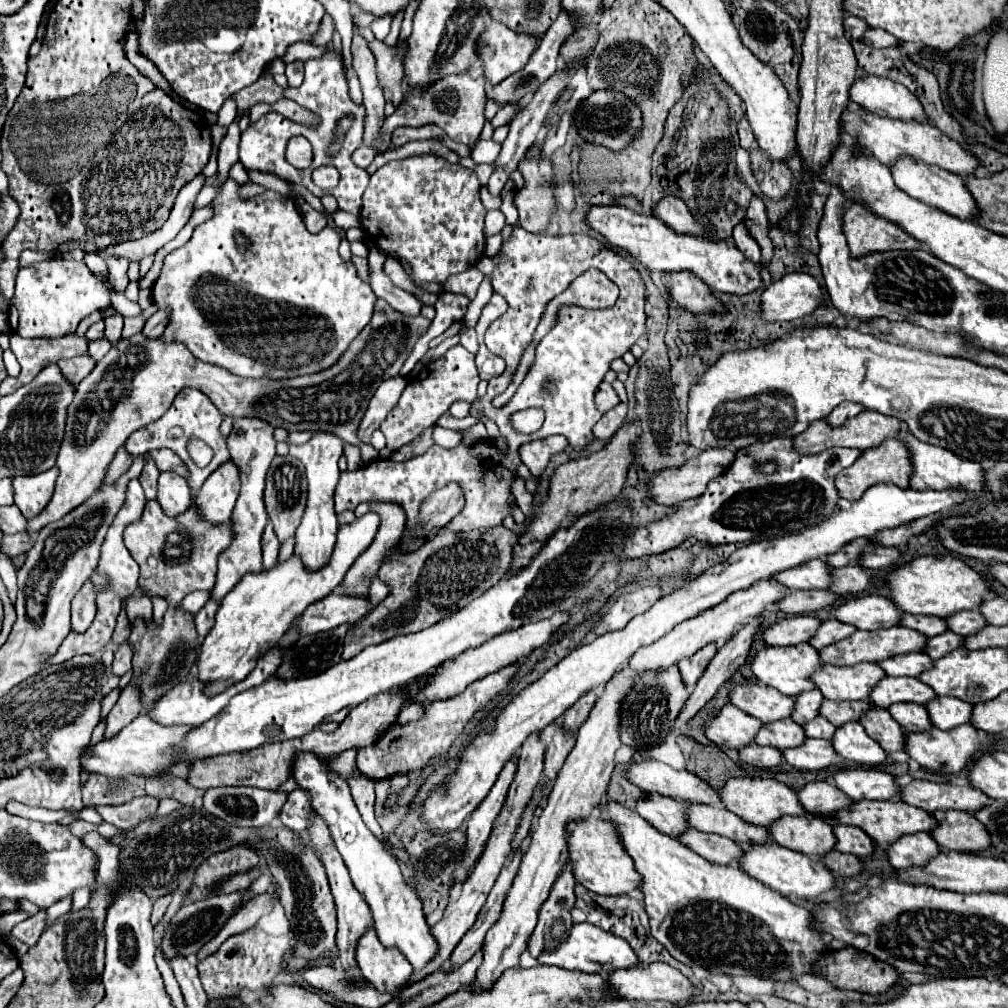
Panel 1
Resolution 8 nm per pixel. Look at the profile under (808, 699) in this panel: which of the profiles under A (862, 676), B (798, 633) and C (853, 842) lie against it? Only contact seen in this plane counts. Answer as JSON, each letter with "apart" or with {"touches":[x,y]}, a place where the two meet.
{"A":{"touches":[821,692]},"B":"apart","C":"apart"}

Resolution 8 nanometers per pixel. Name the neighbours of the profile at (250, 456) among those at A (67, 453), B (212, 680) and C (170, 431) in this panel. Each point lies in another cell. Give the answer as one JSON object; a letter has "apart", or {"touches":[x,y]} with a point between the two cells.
{"A":{"touches":[257,418]},"B":{"touches":[238,582]},"C":{"touches":[227,447]}}

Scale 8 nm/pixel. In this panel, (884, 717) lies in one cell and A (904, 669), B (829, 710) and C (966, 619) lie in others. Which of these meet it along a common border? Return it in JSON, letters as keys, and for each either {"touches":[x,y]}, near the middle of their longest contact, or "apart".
{"A":"apart","B":{"touches":[865,713]},"C":"apart"}

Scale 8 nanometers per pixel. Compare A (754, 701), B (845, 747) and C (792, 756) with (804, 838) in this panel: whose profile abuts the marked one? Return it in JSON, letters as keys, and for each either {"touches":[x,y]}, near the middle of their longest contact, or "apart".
{"A":"apart","B":"apart","C":"apart"}

